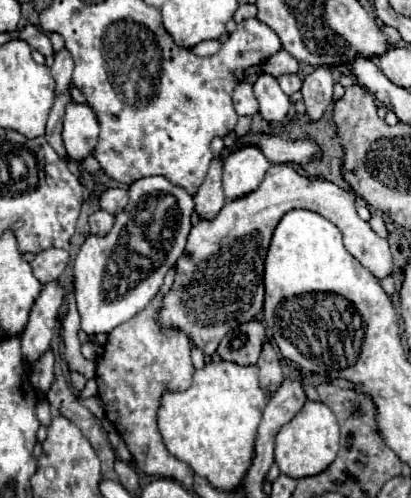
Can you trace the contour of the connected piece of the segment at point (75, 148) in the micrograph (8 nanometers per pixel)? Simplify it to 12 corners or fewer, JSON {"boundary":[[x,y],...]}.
{"boundary":[[88,105],[66,107],[62,139],[72,161],[94,155],[98,119]]}

